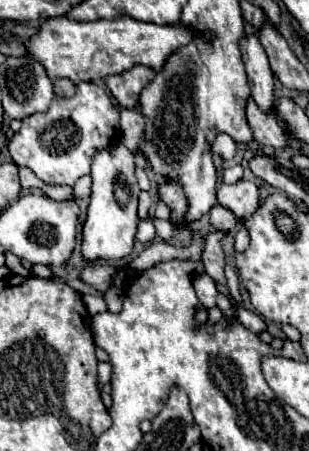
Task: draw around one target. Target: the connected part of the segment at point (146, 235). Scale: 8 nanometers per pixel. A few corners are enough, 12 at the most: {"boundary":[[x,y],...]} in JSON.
{"boundary":[[149,218],[139,222],[137,240],[147,244],[155,238],[155,226]]}

